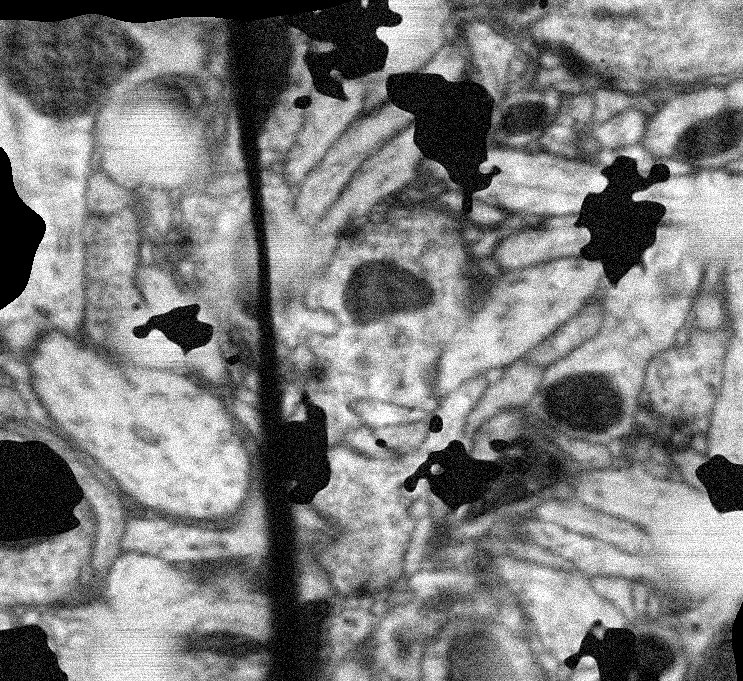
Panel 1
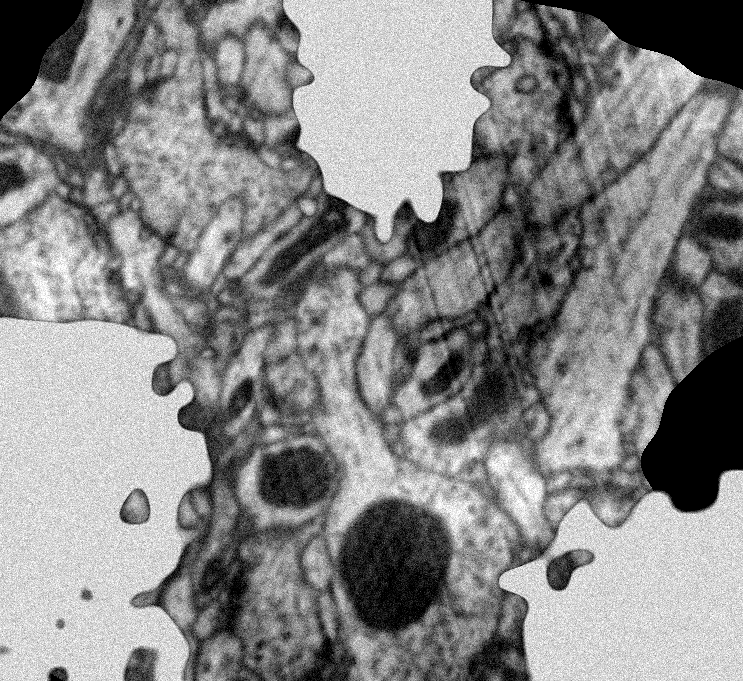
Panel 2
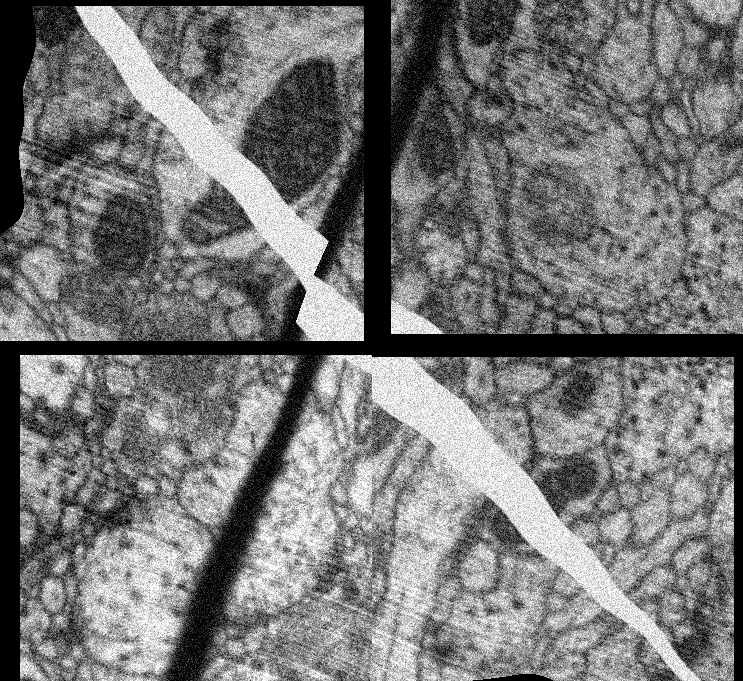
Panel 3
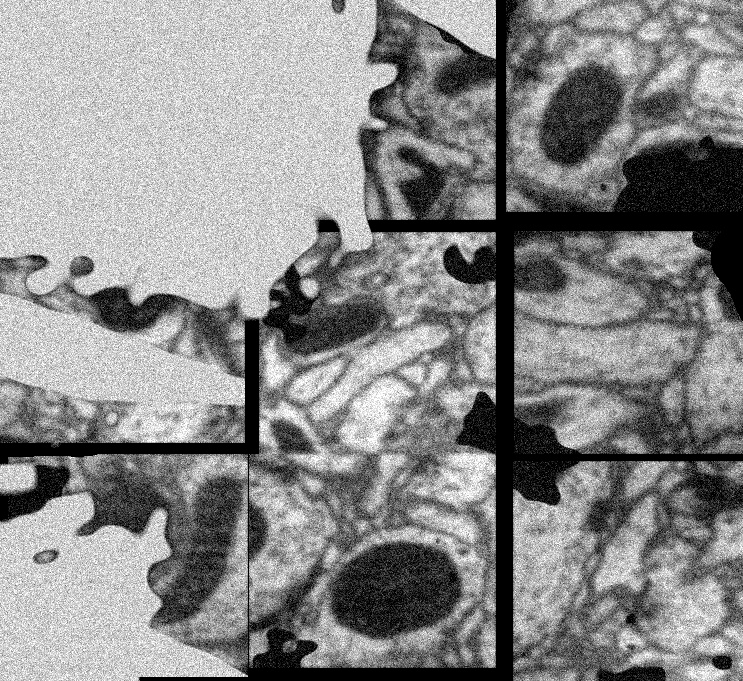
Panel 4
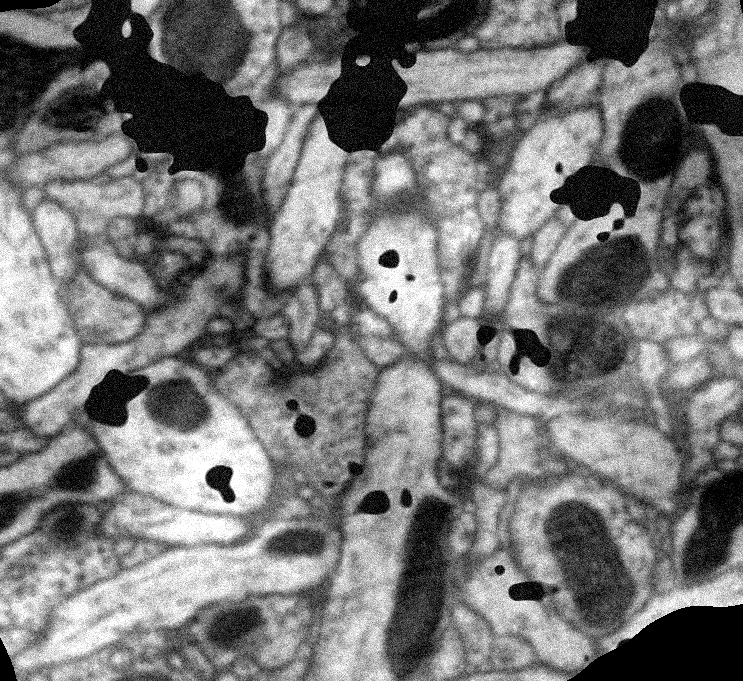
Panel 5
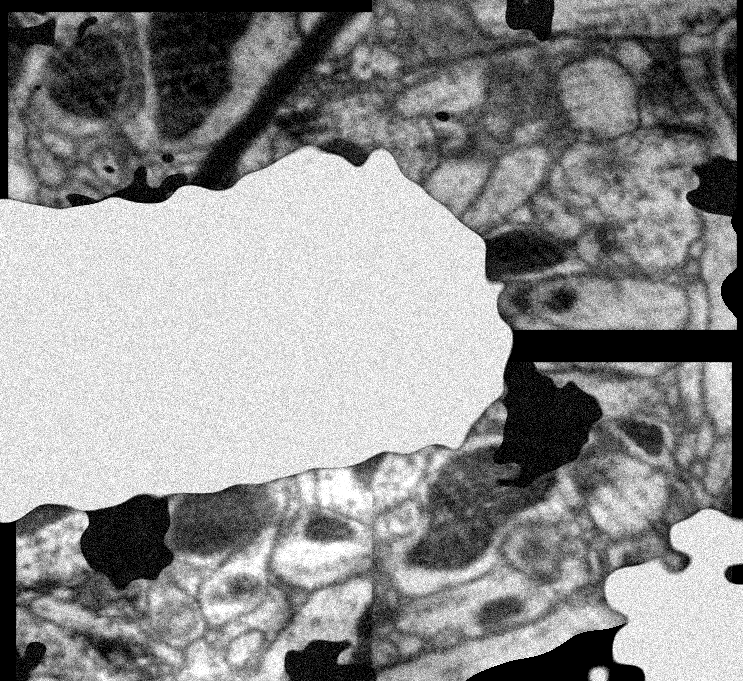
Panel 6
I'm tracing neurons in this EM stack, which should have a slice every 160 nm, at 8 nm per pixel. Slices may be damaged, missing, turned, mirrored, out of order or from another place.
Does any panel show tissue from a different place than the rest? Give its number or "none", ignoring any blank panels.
3

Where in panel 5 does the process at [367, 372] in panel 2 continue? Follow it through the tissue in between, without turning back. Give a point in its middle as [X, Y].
[463, 337]

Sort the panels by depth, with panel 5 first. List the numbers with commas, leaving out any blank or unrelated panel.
5, 1, 6, 4, 2

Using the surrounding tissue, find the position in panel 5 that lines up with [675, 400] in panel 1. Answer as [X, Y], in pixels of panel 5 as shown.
[694, 246]

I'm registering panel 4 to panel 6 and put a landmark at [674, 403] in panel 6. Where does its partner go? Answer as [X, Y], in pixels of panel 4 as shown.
[659, 361]

